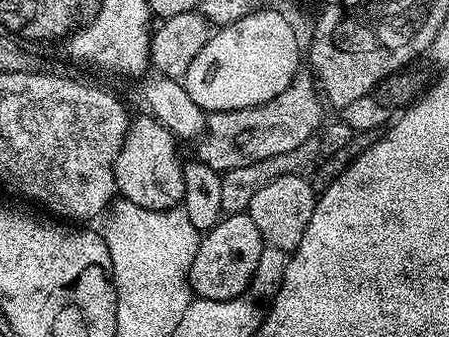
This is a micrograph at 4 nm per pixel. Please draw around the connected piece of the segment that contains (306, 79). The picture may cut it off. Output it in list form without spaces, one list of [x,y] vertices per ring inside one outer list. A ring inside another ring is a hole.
[[[298,73],[291,85],[279,93],[279,97],[271,97],[271,101],[263,105],[212,112],[208,116],[204,133],[196,140],[195,159],[224,173],[236,167],[251,165],[255,161],[263,161],[267,157],[275,157],[279,153],[291,153],[291,149],[303,145],[303,141],[314,138],[320,132],[323,126],[321,107],[323,96],[314,76]]]

